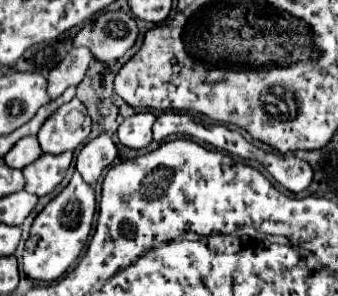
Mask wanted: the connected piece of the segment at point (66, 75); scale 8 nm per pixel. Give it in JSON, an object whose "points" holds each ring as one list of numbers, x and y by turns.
{"points":[[72,47,68,55,58,63,48,75,48,95,50,99,60,97,70,85,78,85,92,61,90,49]]}

